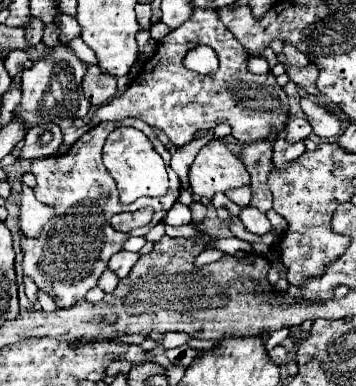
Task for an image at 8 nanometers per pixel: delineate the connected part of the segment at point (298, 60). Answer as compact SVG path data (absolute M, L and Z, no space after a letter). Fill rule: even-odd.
M285 44L285 48L283 48L283 54L285 54L285 58L287 58L287 64L289 66L299 66L299 68L303 68L303 66L309 66L309 60L307 60L307 56L305 54L301 54L295 46L289 46L289 44Z

